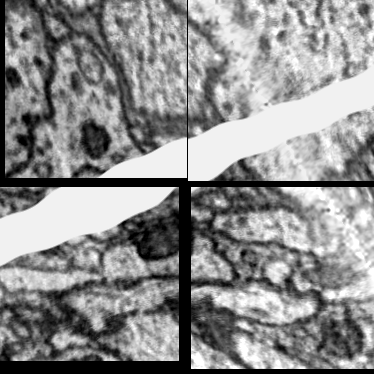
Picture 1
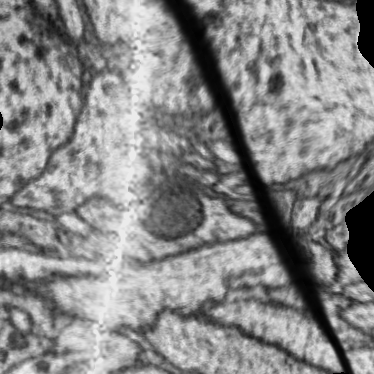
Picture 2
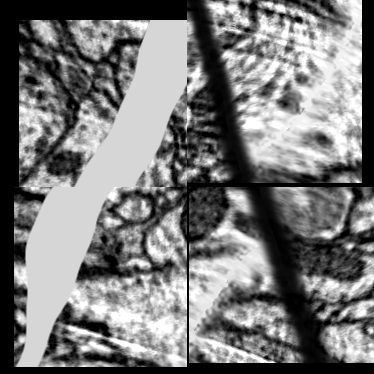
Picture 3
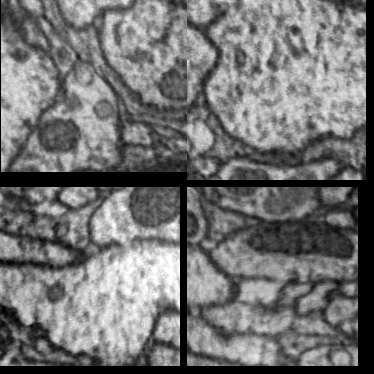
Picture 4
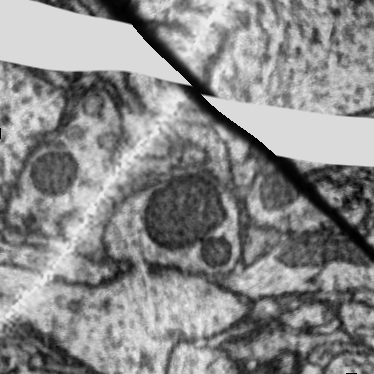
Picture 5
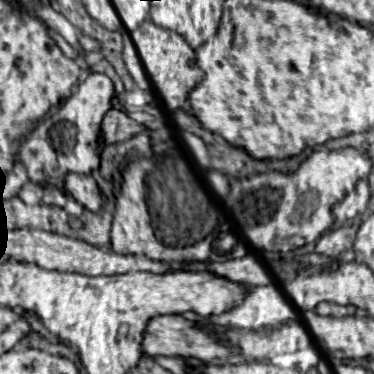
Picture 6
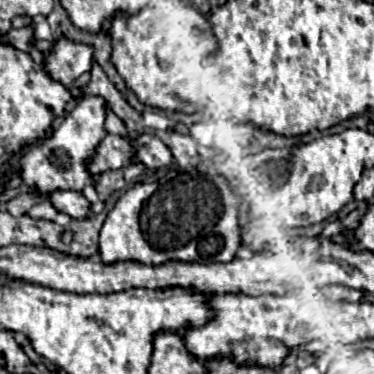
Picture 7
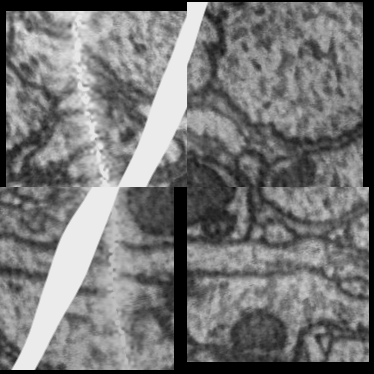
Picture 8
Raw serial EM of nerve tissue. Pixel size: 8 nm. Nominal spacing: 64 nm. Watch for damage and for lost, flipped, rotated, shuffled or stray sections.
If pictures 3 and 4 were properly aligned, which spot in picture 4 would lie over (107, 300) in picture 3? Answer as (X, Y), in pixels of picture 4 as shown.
(55, 294)

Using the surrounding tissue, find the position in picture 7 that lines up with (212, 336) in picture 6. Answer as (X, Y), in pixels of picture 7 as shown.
(207, 352)

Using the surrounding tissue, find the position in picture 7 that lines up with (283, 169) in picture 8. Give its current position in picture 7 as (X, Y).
(269, 159)

